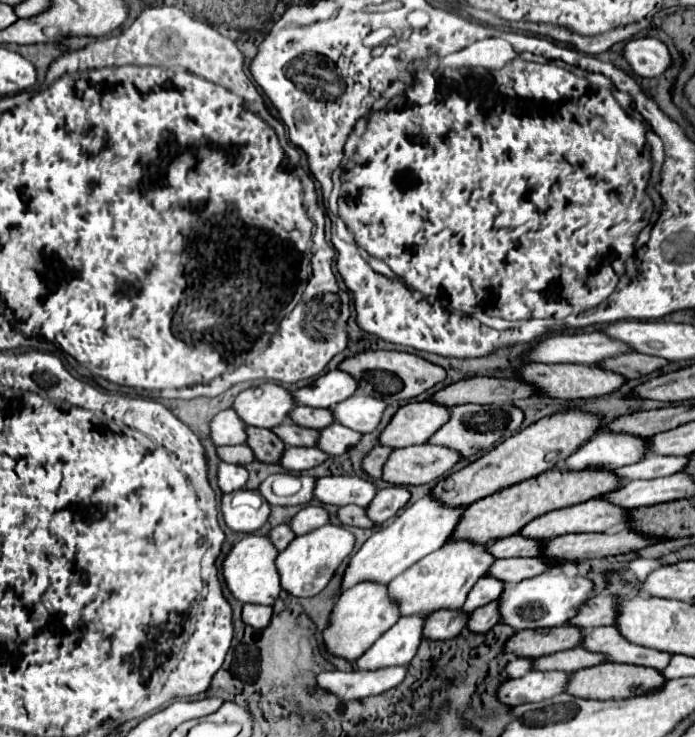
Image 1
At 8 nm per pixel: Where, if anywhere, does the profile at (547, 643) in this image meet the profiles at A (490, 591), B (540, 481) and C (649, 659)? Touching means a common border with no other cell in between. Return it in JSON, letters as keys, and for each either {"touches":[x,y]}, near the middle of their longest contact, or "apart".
{"A":"apart","B":"apart","C":{"touches":[583,638]}}

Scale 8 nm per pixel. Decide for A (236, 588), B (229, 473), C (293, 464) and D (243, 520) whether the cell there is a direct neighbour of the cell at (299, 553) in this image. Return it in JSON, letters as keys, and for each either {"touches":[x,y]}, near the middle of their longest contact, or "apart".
{"A":{"touches":[279,572]},"B":"apart","C":"apart","D":"apart"}

